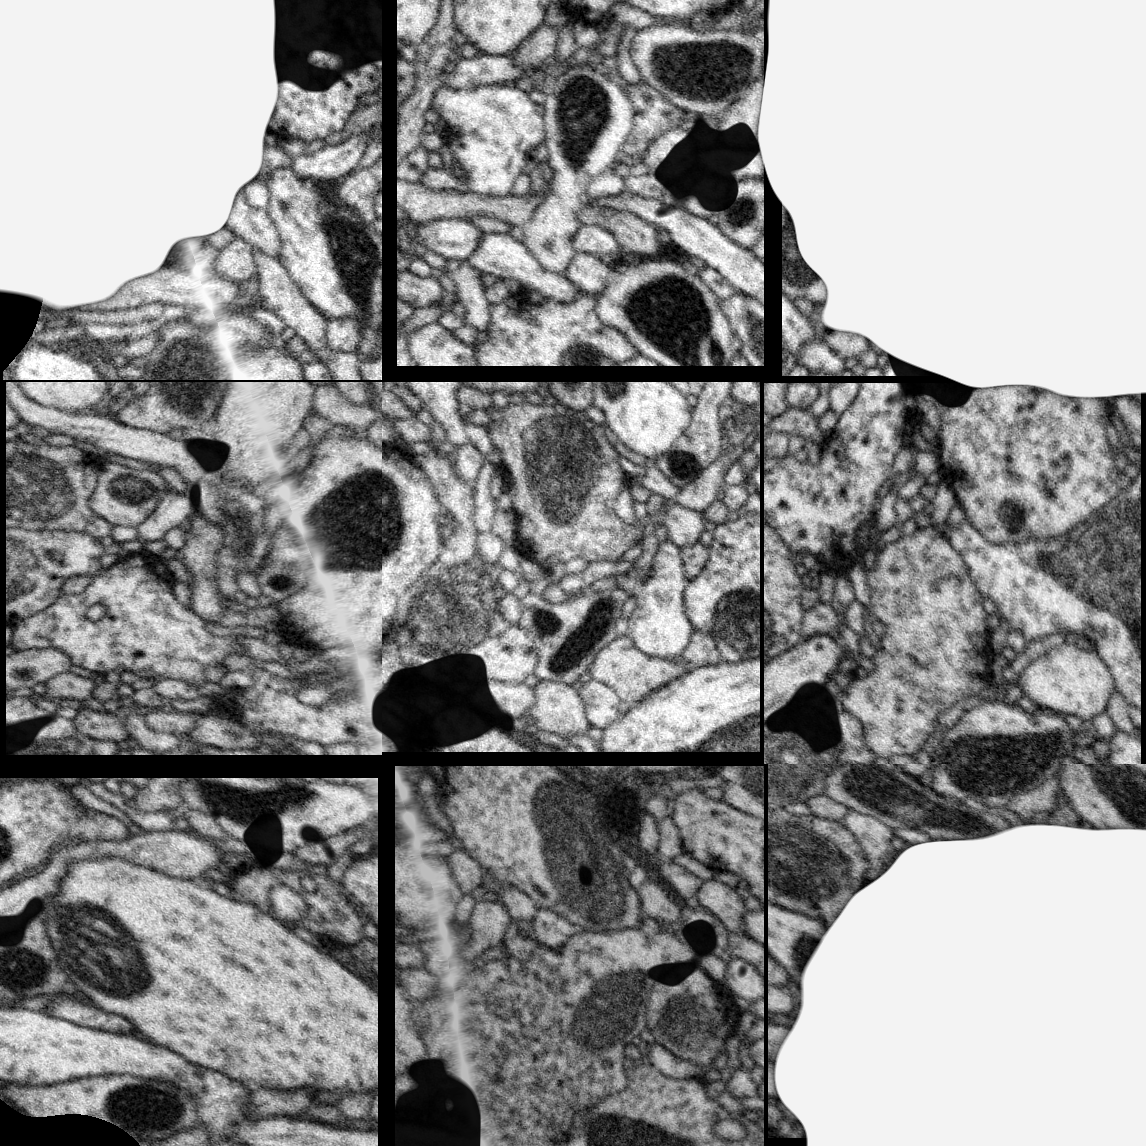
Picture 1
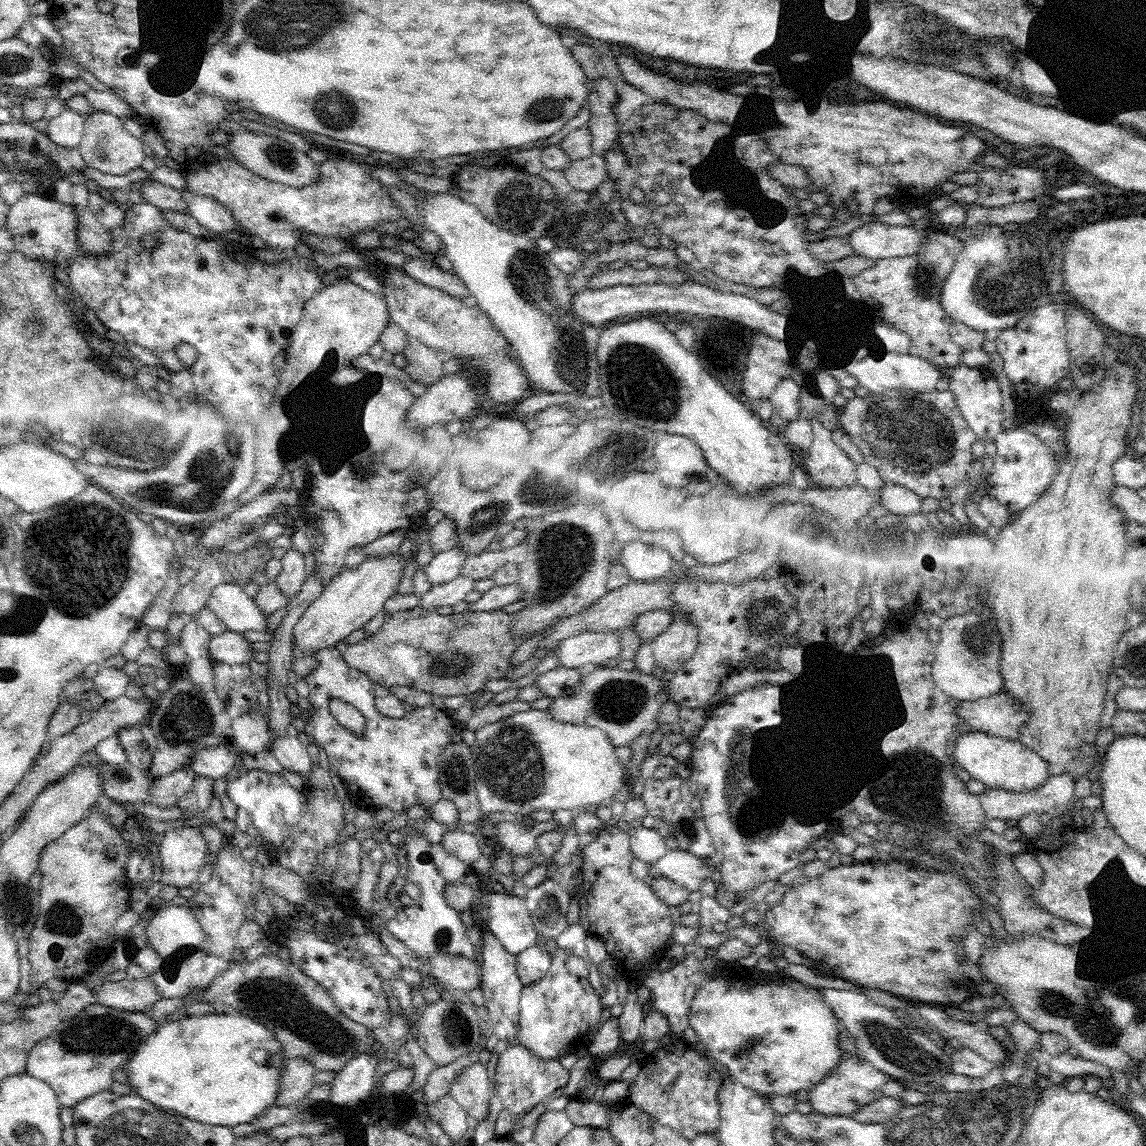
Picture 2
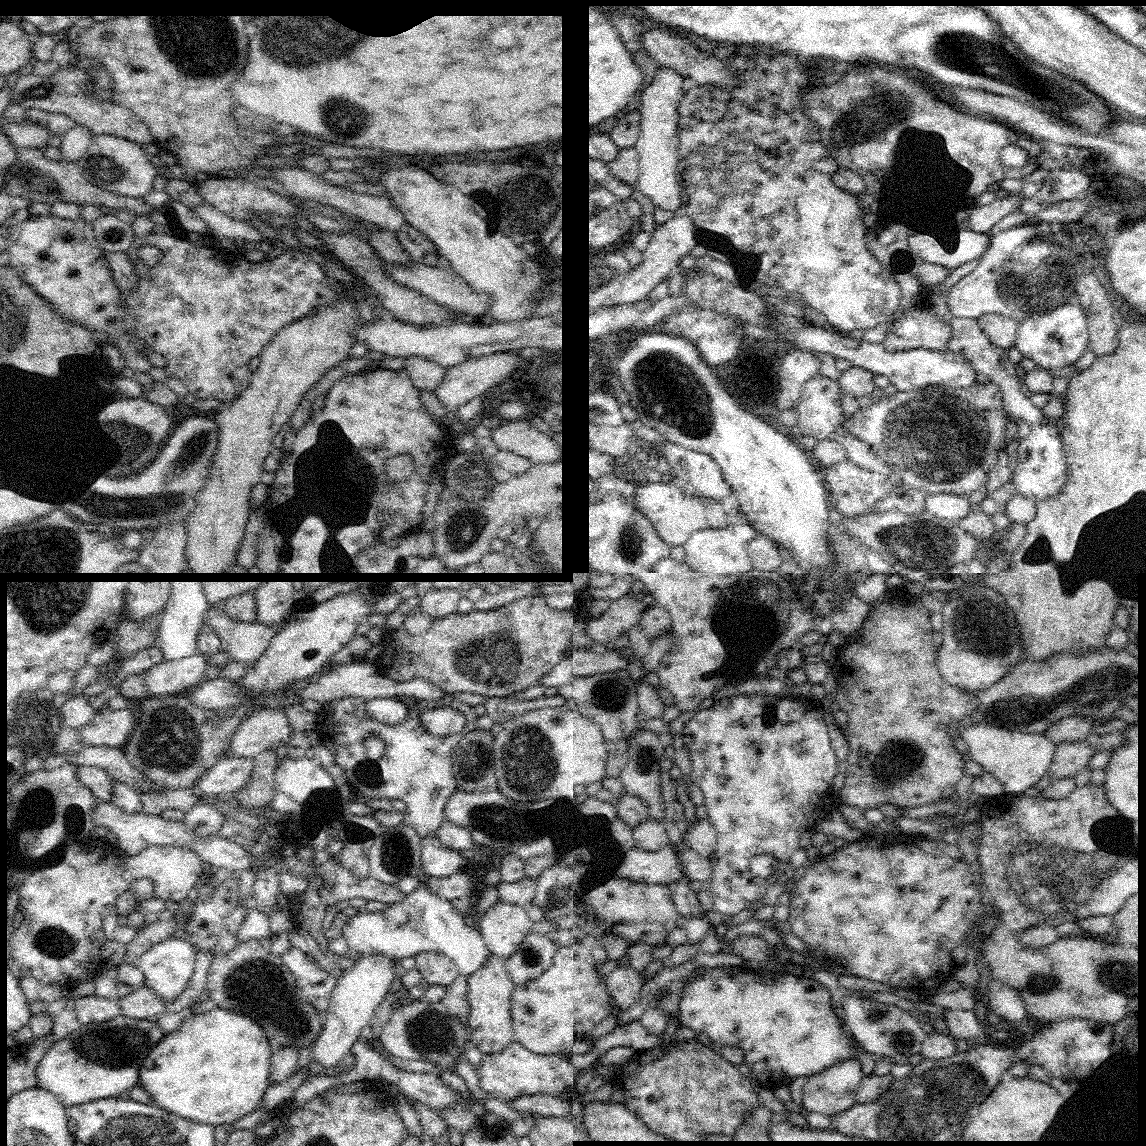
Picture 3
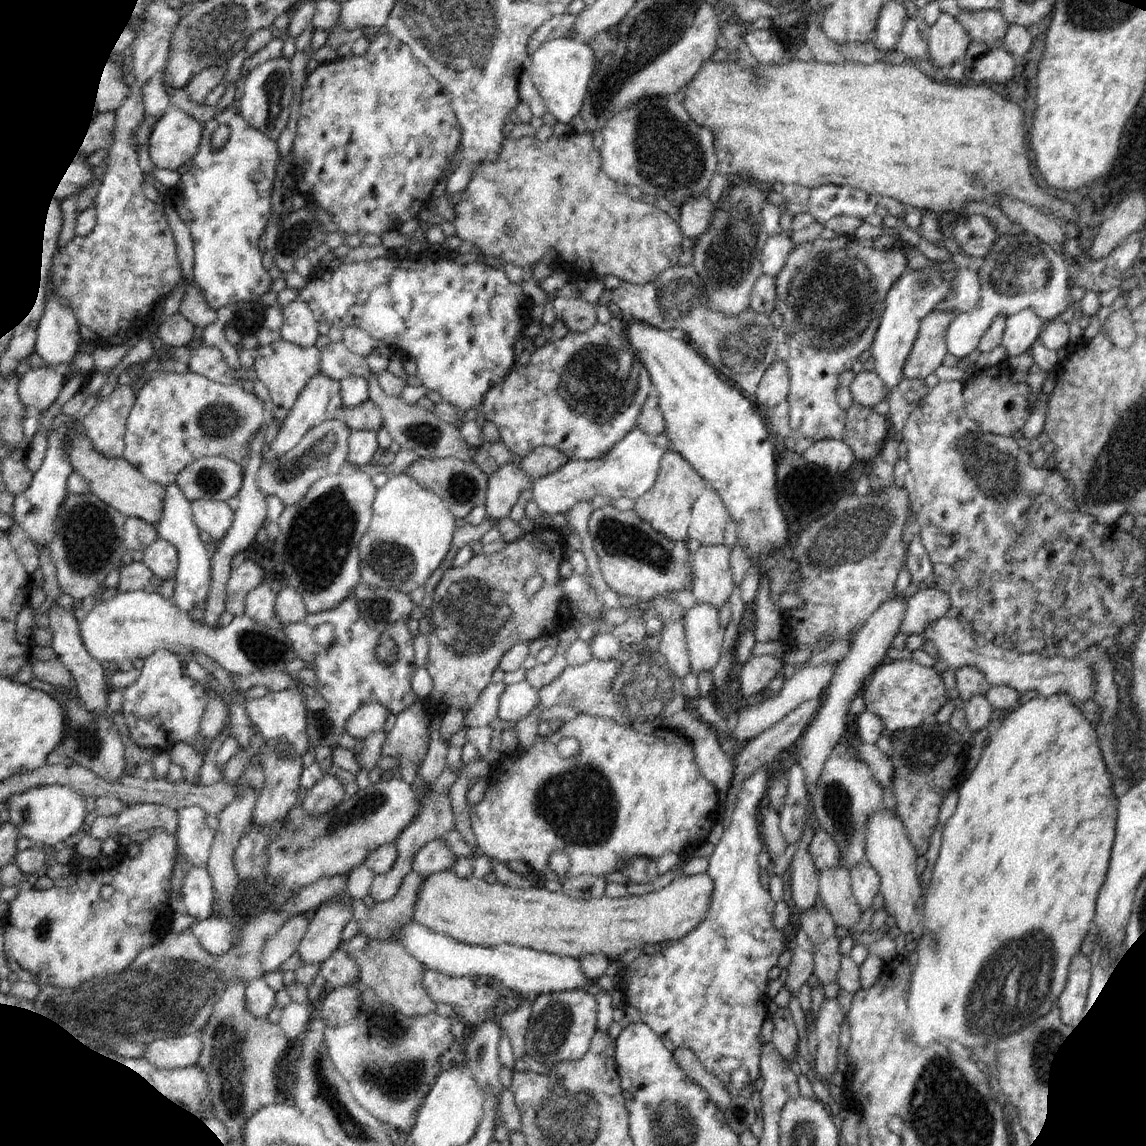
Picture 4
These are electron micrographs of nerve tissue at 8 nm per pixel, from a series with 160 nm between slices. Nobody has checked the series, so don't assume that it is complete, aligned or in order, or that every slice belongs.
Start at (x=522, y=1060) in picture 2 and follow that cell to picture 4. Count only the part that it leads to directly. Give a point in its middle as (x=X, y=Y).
(x=104, y=427)

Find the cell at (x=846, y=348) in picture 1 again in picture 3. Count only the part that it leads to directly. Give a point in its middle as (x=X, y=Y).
(x=642, y=913)

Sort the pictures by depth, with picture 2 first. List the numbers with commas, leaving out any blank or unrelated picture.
2, 3, 4, 1

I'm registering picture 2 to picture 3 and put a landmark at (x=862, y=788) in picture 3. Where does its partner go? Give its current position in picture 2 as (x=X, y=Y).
(x=868, y=801)

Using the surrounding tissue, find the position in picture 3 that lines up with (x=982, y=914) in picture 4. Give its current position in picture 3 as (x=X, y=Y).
(x=394, y=83)

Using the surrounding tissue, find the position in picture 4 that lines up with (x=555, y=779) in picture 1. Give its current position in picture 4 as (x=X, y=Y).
(x=775, y=564)

